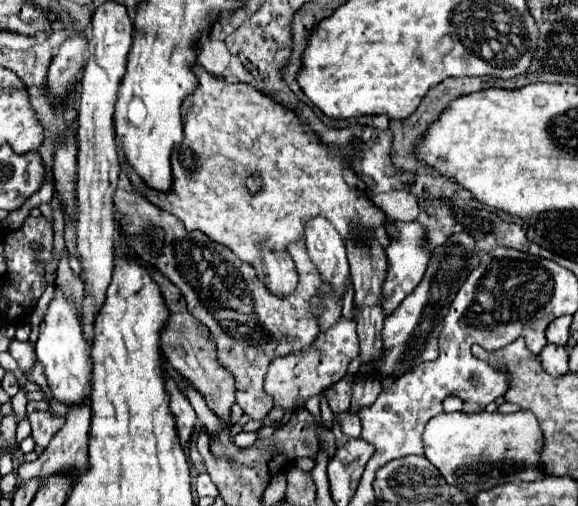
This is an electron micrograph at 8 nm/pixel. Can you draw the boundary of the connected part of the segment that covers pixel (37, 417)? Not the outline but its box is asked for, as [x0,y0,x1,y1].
[29,410,65,448]

